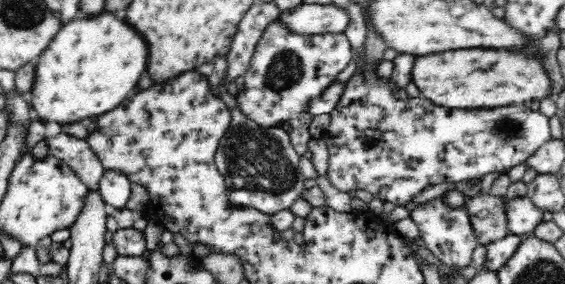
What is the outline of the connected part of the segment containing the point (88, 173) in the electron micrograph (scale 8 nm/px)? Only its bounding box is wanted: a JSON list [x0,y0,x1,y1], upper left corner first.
[44,131,105,193]

